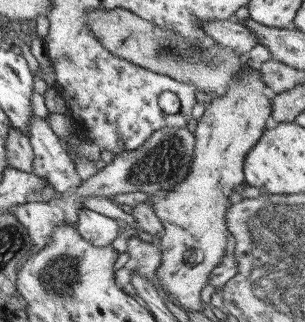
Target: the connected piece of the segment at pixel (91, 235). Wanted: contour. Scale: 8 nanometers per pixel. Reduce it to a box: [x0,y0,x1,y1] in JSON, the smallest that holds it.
[74,207,120,246]

